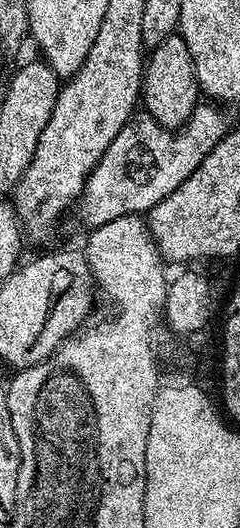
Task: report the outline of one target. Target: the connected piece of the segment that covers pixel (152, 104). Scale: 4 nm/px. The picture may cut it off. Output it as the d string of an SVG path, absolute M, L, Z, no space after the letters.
M181 35L168 37L149 53L144 64L140 100L144 108L146 104L145 111L160 126L177 130L183 128L190 120L190 115L200 103L200 89L192 54L186 49Z

